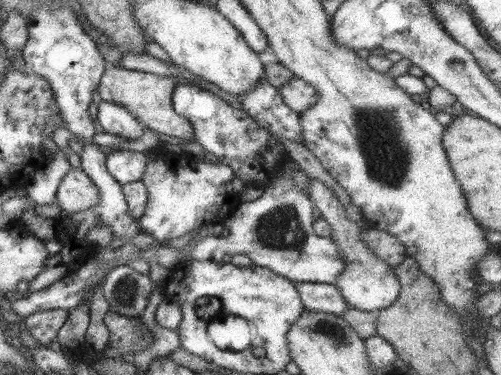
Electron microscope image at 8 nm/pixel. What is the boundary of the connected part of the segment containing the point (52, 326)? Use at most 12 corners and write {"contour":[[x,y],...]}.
{"contour":[[70,310],[25,317],[25,331],[40,344],[61,349],[58,332]]}

